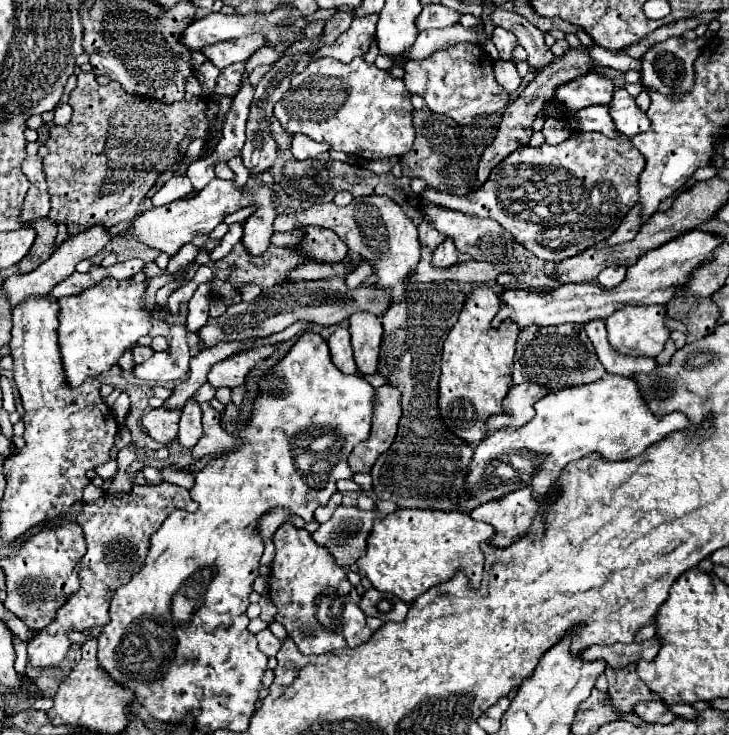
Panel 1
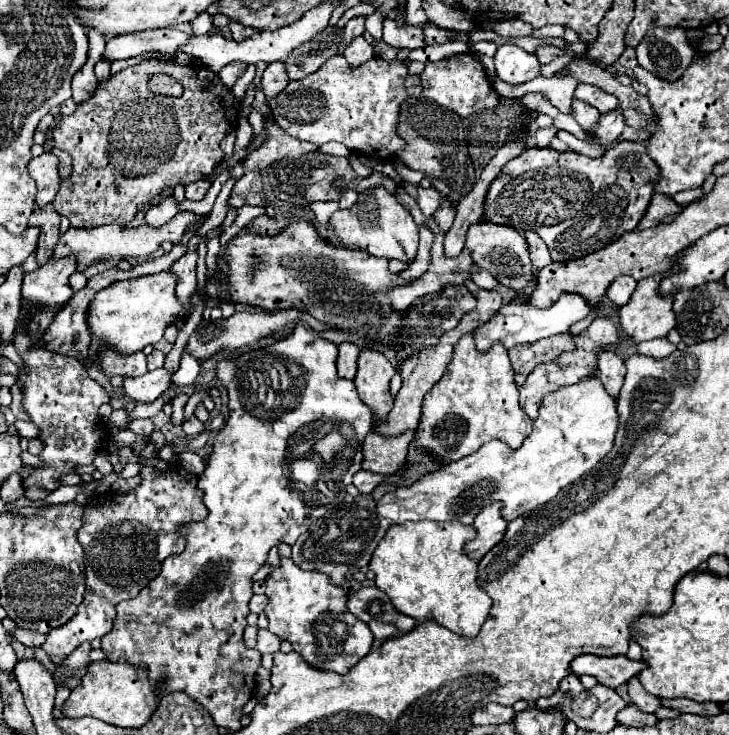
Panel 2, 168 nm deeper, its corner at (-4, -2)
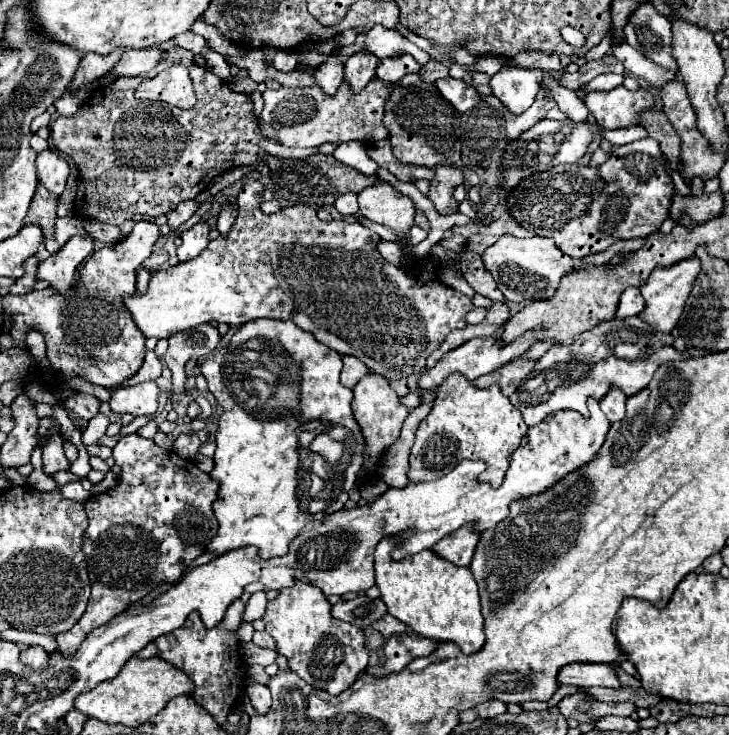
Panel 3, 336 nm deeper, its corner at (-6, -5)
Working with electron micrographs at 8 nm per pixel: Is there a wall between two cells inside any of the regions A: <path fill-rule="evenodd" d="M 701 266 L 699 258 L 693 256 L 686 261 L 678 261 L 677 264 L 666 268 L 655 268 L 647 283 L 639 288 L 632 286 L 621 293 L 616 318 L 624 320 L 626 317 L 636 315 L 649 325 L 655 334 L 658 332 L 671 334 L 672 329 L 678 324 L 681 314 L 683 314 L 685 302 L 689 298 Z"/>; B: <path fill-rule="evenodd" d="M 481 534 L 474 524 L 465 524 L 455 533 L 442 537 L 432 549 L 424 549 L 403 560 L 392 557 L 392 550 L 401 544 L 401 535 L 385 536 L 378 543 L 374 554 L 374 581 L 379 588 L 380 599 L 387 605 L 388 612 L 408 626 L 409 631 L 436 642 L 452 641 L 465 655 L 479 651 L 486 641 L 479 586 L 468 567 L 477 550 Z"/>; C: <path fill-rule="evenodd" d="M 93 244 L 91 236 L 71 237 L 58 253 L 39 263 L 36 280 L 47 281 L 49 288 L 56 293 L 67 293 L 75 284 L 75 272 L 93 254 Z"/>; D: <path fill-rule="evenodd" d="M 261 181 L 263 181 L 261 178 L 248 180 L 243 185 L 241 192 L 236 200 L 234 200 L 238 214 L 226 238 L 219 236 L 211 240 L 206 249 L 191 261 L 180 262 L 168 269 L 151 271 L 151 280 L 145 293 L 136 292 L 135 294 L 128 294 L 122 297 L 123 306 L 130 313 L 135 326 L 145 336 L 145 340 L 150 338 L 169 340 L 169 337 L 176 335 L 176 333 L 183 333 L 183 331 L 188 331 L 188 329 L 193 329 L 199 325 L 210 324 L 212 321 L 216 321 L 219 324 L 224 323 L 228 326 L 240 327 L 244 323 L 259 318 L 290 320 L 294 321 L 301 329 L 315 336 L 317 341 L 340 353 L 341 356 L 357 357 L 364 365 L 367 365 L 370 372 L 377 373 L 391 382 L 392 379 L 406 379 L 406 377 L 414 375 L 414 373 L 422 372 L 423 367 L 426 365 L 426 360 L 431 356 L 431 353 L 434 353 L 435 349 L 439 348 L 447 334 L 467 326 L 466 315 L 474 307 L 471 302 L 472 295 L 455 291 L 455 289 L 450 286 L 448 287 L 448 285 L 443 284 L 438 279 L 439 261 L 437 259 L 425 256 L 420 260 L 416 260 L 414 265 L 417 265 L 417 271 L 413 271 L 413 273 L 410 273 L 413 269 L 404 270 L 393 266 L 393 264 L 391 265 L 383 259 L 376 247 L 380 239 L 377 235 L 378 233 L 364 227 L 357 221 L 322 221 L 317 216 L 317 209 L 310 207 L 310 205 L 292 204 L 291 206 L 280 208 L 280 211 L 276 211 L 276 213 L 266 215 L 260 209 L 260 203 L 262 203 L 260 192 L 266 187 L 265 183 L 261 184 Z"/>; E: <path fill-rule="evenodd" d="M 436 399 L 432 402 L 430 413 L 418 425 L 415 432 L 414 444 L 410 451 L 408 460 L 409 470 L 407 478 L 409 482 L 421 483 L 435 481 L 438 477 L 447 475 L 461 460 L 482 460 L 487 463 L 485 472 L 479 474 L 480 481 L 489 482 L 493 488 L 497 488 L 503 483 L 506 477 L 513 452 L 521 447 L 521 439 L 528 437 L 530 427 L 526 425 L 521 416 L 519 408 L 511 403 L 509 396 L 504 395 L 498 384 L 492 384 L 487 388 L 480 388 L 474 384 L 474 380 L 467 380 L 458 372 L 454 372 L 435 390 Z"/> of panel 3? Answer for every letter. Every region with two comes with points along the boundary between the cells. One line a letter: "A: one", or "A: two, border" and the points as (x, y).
A: two, border (639, 288), (640, 295), (644, 301), (644, 307), (638, 315)
B: two, border (431, 549), (453, 564), (467, 566)
C: one
D: one
E: one

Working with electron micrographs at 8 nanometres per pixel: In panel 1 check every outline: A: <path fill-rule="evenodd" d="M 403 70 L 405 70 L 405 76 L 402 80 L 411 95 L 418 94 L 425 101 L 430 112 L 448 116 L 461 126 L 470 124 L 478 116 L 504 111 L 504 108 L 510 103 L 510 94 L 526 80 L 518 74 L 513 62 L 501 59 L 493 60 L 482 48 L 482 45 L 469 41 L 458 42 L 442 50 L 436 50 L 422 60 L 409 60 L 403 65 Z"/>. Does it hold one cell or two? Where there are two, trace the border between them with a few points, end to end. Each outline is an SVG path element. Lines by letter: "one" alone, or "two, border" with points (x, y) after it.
A: two, border (493, 60), (492, 69), (494, 77), (510, 93)

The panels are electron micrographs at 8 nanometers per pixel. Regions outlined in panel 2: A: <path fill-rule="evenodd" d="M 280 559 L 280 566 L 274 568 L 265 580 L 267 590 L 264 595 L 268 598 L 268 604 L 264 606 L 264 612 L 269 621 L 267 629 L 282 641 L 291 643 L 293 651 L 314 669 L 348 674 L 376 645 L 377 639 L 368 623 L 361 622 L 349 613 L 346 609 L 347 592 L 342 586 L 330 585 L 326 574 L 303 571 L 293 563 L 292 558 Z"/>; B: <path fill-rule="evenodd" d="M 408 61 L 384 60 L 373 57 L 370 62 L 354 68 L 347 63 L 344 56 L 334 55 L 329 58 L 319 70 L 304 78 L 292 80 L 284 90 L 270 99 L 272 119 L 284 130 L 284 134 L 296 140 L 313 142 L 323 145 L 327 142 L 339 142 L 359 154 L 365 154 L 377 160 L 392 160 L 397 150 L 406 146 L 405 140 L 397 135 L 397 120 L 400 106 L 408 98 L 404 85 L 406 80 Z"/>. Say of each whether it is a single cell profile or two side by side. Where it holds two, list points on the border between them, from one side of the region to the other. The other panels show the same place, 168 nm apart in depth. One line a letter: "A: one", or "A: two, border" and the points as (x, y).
A: one
B: one

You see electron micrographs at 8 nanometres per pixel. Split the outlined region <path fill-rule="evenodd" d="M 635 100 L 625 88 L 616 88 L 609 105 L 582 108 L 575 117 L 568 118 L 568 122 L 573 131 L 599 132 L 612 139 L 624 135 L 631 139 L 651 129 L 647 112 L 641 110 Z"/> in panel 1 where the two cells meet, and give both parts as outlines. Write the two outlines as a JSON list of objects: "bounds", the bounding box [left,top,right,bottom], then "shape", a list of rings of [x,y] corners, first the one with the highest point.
[{"bounds":[609,88,651,138],"shape":[[[616,88],[609,104],[609,115],[615,121],[620,135],[633,138],[641,132],[651,129],[651,120],[645,110],[635,104],[635,98],[625,88]]]},{"bounds":[568,105,620,139],"shape":[[[594,105],[582,108],[575,117],[568,118],[573,131],[599,132],[605,136],[617,139],[620,132],[617,130],[615,121],[609,115],[609,105]]]}]

